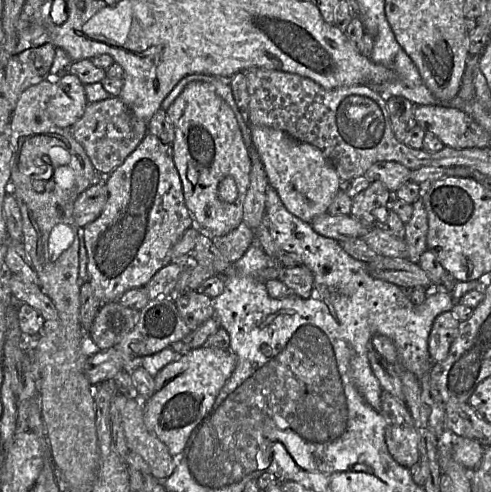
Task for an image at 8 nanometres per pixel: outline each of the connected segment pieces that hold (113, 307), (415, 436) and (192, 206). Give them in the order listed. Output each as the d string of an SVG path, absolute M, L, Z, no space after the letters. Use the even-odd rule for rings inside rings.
M119 300L103 303L88 331L100 350L113 347L137 324L140 311L123 306Z
M384 390L381 408L385 419L387 448L397 463L409 469L419 461L419 434L411 413L405 401Z
M204 81L188 83L166 113L175 135L171 145L173 162L179 173L185 203L194 223L200 233L205 233L209 238L225 236L243 222L243 204L250 184L251 159L236 116L215 88ZM226 177L232 178L237 187L237 198L232 203L225 203L219 197L219 185Z

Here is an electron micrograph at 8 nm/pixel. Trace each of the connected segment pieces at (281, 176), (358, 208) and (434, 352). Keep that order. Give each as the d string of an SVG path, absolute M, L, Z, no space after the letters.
M251 125L250 134L269 185L276 190L288 211L308 223L326 213L340 190L342 180L324 153L318 147L300 142L279 129Z
M381 181L372 182L367 189L352 199L351 215L360 220L364 225L378 225L374 211L381 207L388 207L393 196Z
M452 310L439 314L434 320L428 339L428 352L434 363L447 357L457 337L459 323Z

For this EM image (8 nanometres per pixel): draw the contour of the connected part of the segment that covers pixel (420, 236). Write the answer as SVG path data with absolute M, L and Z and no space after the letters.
M419 197L412 206L412 217L404 224L404 240L408 249L407 259L419 263L421 255L427 250L428 216L422 197Z

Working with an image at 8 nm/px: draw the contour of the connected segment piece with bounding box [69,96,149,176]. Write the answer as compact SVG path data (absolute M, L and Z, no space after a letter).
M118 96L89 103L83 116L69 129L101 176L107 176L119 167L149 132L148 124L139 119Z

